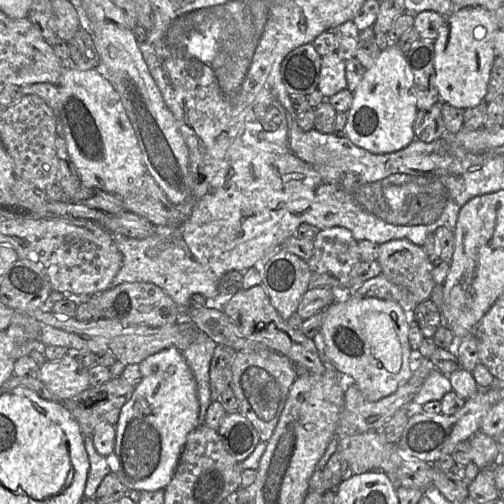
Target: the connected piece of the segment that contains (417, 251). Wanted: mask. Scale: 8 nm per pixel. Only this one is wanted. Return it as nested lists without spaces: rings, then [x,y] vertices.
[[[395,239],[379,245],[382,274],[404,288],[416,304],[429,300],[436,285],[432,263],[421,246],[406,239]]]

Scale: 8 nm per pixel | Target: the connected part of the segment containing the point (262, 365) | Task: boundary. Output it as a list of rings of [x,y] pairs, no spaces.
[[[275,351],[237,352],[231,371],[229,385],[238,401],[238,412],[251,422],[260,441],[267,443],[283,411],[289,389],[298,376],[295,364]]]

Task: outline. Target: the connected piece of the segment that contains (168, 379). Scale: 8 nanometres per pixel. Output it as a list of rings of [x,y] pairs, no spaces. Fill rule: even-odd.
[[[176,347],[148,356],[139,367],[141,381],[120,411],[115,448],[106,458],[128,489],[153,492],[171,482],[187,436],[199,426],[200,405],[193,373]]]

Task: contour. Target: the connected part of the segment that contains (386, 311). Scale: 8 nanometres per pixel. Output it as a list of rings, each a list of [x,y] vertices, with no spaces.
[[[339,293],[338,298],[322,311],[320,332],[324,336],[325,355],[337,371],[353,378],[364,398],[375,402],[393,394],[406,383],[411,375],[411,352],[409,324],[401,306],[393,301],[376,297],[356,297],[350,293]]]

